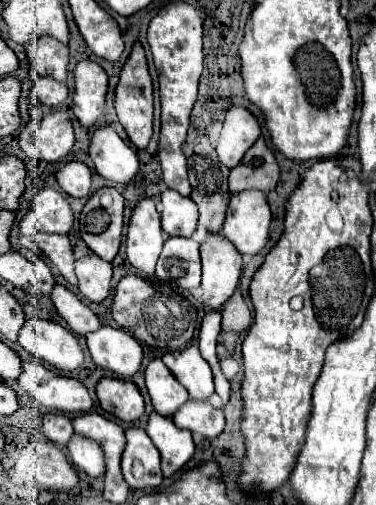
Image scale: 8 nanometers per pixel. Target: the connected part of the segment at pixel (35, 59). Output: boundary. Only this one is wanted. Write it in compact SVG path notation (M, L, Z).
M42 36L38 42L30 42L28 48L30 66L38 70L40 76L52 76L58 82L66 82L68 72L68 46L56 38Z

